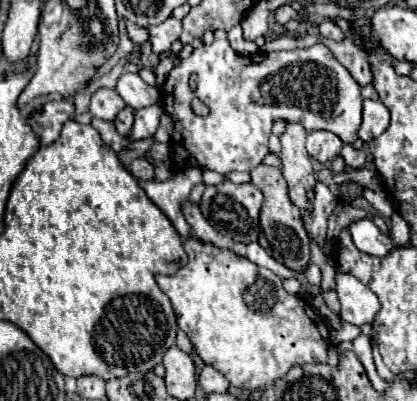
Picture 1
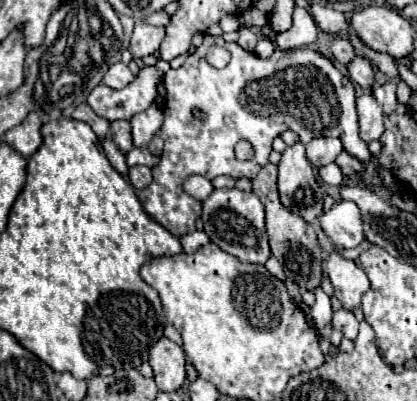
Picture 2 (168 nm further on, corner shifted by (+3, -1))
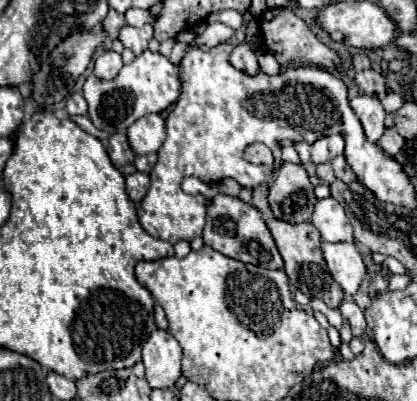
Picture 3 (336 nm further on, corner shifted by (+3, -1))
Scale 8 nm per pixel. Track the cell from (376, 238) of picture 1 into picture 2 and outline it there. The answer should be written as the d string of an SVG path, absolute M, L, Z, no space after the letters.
M336 201L324 211L320 215L320 227L340 249L352 249L364 241L360 209L350 201Z

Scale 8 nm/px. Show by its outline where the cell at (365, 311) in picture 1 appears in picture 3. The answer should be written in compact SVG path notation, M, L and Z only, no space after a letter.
M322 243L324 259L332 279L342 287L346 295L356 295L362 279L366 277L366 265L354 243Z

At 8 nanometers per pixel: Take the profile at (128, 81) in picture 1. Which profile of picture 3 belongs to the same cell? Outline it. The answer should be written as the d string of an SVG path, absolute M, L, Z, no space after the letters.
M108 51L108 53L100 55L100 57L96 57L96 61L94 61L94 75L98 79L102 79L102 81L110 81L110 79L118 77L122 67L124 67L122 57L118 53L114 53L114 51Z

